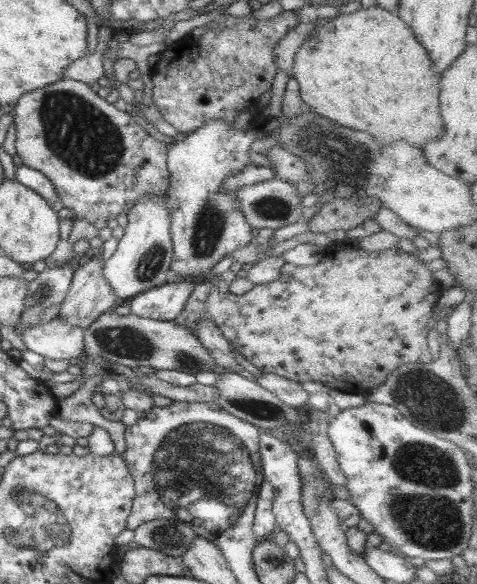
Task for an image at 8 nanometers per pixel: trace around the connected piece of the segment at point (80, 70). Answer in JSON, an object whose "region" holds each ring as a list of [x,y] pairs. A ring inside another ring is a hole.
{"region":[[[99,27],[99,42],[92,54],[78,57],[73,64],[70,64],[63,73],[63,79],[80,81],[86,84],[98,82],[105,76],[103,68],[106,44],[110,42],[114,34],[114,29],[109,27]]]}

